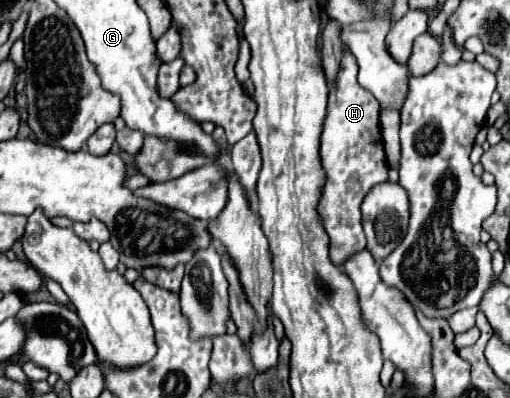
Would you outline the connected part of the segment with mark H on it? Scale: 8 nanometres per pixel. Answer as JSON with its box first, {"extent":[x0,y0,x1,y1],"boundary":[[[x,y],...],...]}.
{"extent":[319,49,389,267],"boundary":[[[343,49],[339,75],[329,91],[329,109],[321,135],[321,161],[327,171],[327,183],[319,201],[319,215],[331,239],[329,257],[339,267],[345,257],[365,249],[365,233],[361,227],[361,201],[377,183],[389,179],[387,157],[381,143],[379,103],[357,83],[357,63],[351,51]]]}

